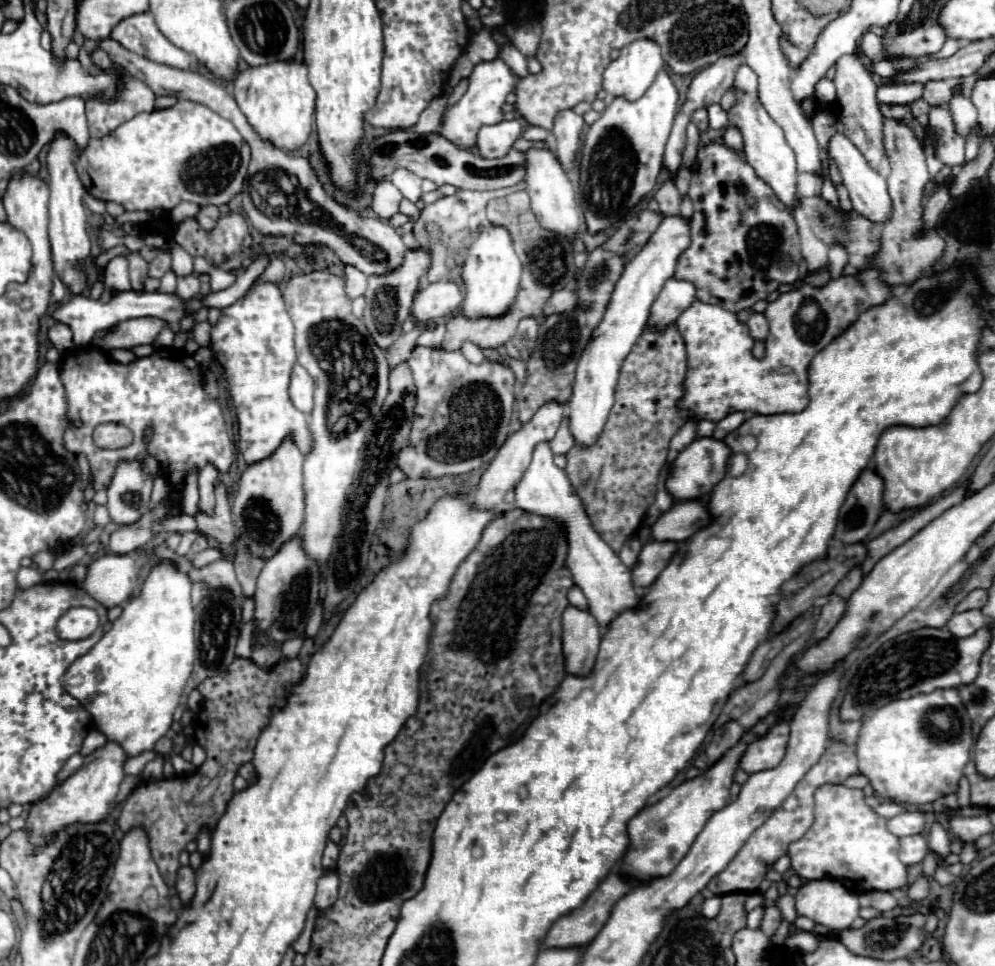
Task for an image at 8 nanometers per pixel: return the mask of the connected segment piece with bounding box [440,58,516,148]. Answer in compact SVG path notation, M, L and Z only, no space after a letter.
M500 58L478 64L468 80L470 80L470 84L468 84L466 94L456 104L446 108L442 126L440 126L440 136L446 136L446 140L456 144L458 148L472 148L476 144L476 132L482 124L496 124L496 122L504 120L504 114L500 108L502 108L506 96L516 86L514 72Z

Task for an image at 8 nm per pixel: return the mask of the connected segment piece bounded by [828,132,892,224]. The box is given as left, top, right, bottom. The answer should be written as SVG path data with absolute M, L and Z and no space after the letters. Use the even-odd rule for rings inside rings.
M840 132L830 138L828 154L830 154L830 158L836 162L836 166L840 170L842 184L846 186L846 190L850 194L850 200L852 200L854 210L858 214L870 218L872 222L884 224L888 220L890 212L892 212L892 200L888 196L886 180L874 168L870 168L870 164L866 164L866 158L862 156L862 152L858 152L858 148L854 148L854 144L850 144L850 140L844 134L840 134Z

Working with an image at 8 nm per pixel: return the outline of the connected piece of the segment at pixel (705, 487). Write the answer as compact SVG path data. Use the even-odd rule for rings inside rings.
M698 438L698 440L694 440L690 446L686 446L676 456L676 460L670 466L670 472L668 472L668 478L666 478L668 494L678 502L696 500L696 498L702 498L702 496L706 498L712 492L712 488L724 478L728 456L730 456L730 450L720 440L714 440L714 438Z

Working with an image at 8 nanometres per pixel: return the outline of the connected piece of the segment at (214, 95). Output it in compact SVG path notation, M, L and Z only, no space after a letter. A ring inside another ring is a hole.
M108 38L100 42L100 48L102 48L104 52L108 52L108 56L114 60L114 64L122 66L122 68L124 68L126 72L130 72L134 78L138 78L138 80L144 80L144 78L146 78L146 84L152 88L152 92L154 92L156 96L164 94L164 96L176 96L176 98L180 98L180 100L200 102L200 104L208 106L210 110L218 112L220 116L224 116L226 120L230 120L230 122L238 128L240 134L242 134L242 128L246 128L246 122L248 122L248 120L246 120L246 116L242 114L242 110L238 108L234 96L232 96L222 84L216 84L216 82L210 80L208 76L198 74L198 72L192 72L192 70L178 70L178 68L170 68L170 66L162 66L162 64L156 64L156 62L150 62L150 60L146 60L146 58L142 58L142 56L126 50L126 48L120 46L118 42L108 40Z

